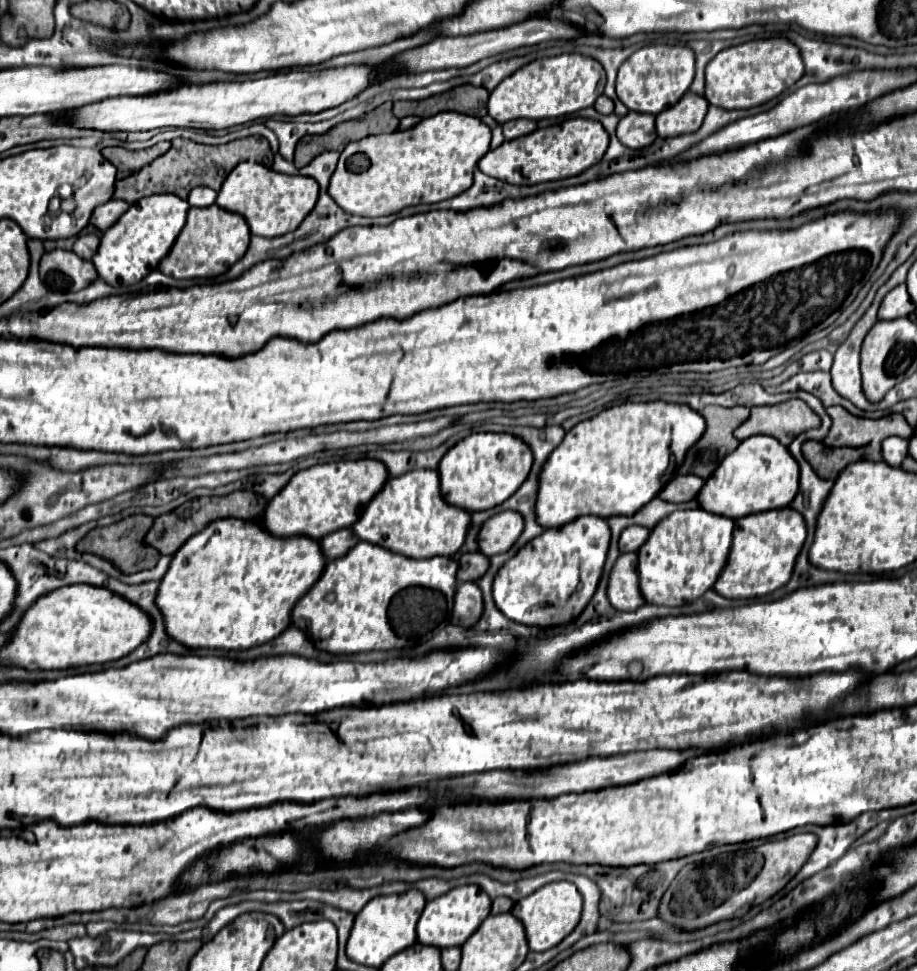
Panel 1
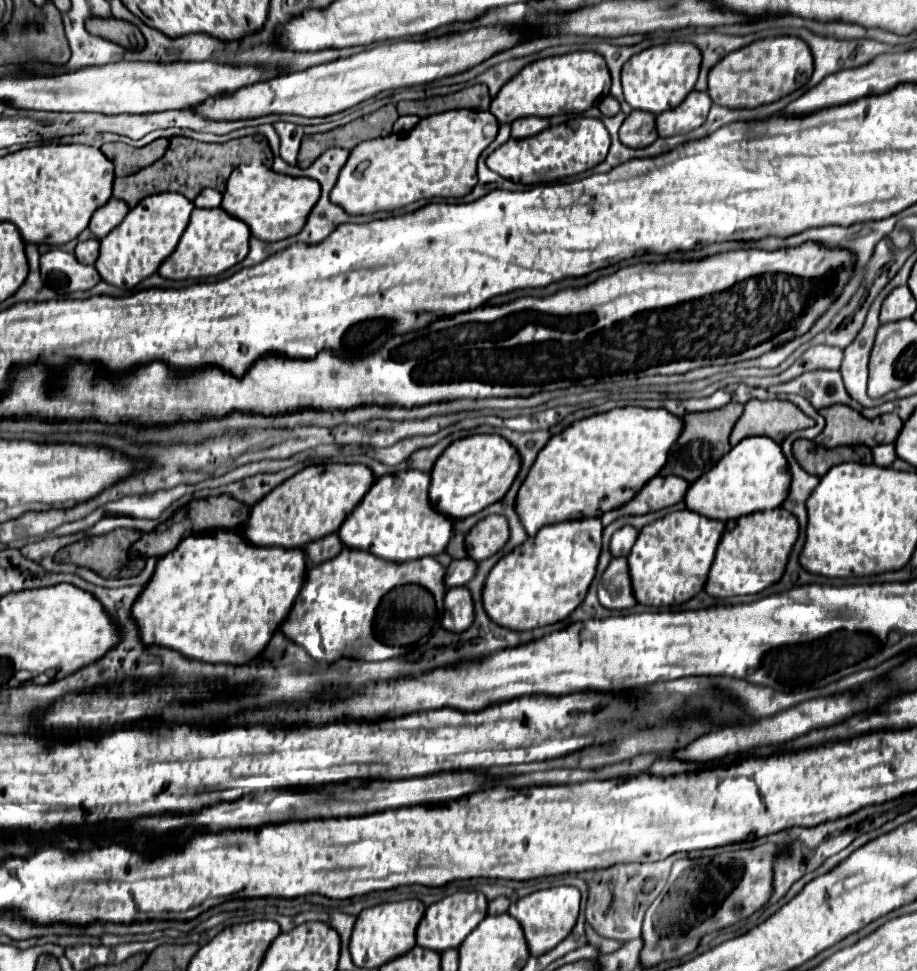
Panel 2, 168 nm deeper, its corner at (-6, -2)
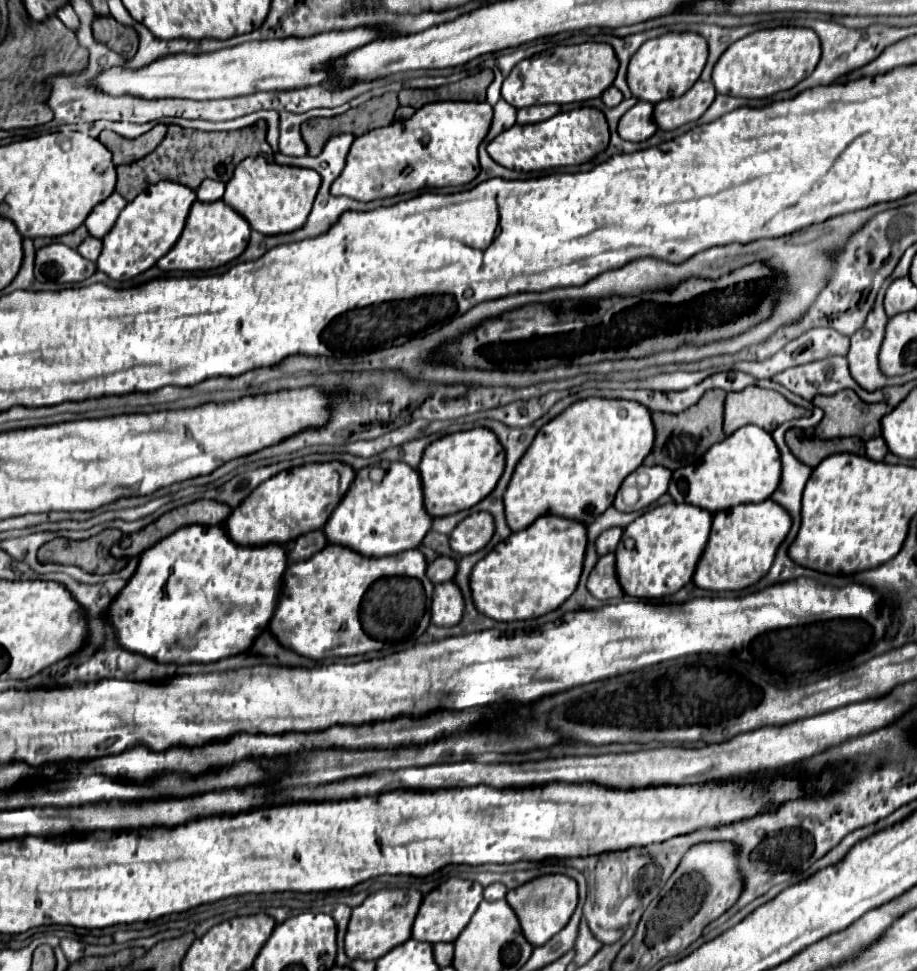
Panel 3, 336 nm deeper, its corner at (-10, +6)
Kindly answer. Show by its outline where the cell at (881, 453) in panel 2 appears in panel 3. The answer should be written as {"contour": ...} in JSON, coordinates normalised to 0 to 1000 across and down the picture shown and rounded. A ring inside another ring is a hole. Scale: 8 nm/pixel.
{"contour":[[[950,451],[943,455],[943,468],[950,474],[963,474],[963,470],[967,468],[967,459],[963,451]]]}

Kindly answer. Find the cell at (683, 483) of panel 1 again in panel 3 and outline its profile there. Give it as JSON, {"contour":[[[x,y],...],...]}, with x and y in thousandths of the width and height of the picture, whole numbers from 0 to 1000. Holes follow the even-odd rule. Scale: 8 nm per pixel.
{"contour":[[[697,480],[692,486],[688,486],[688,490],[684,490],[684,494],[679,494],[668,521],[677,527],[699,525],[710,517],[714,517],[719,511],[723,511],[730,503],[730,496],[732,496],[732,484],[721,480],[710,480],[710,482]],[[682,503],[692,503],[697,507],[697,515],[690,521],[682,521],[682,515],[679,515]]]}

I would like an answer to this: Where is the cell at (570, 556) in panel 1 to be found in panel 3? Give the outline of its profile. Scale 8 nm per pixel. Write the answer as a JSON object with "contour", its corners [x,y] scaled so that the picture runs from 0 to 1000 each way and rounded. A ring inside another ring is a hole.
{"contour":[[[588,531],[588,536],[579,540],[579,544],[570,544],[570,548],[559,548],[553,556],[544,558],[527,577],[522,577],[516,583],[511,593],[511,606],[518,626],[542,641],[588,636],[610,626],[629,606],[636,585],[638,564],[640,564],[640,550],[636,540],[627,540],[625,536],[614,536],[612,531]]]}

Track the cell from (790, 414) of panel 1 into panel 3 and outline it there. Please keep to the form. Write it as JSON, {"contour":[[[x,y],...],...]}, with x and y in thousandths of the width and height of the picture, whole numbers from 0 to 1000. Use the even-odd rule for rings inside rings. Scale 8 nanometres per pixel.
{"contour":[[[819,398],[808,404],[793,406],[788,443],[793,449],[797,449],[804,441],[812,437],[823,437],[836,445],[843,445],[854,435],[876,428],[884,428],[884,422],[869,420],[867,416],[858,414],[850,404]]]}

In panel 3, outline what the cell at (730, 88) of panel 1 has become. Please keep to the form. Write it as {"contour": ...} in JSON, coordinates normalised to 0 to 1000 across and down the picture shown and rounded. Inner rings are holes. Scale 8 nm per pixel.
{"contour":[[[850,27],[841,31],[826,31],[810,41],[797,45],[778,70],[778,87],[784,97],[808,101],[836,101],[845,95],[860,93],[882,78],[895,58],[893,39],[884,29]]]}

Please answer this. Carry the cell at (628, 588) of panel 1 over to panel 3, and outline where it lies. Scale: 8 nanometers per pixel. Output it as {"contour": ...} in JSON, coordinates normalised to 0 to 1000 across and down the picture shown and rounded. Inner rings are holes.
{"contour":[[[668,571],[655,573],[651,577],[649,585],[642,591],[640,608],[651,618],[666,618],[666,616],[677,616],[679,614],[679,608],[675,604],[673,591],[671,591],[671,573]]]}

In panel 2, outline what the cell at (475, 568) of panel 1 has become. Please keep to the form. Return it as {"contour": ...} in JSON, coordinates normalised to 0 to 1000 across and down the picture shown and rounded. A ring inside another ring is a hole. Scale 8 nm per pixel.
{"contour":[[[511,575],[494,577],[492,583],[487,585],[485,601],[487,601],[490,606],[492,606],[492,604],[507,604],[511,597],[518,595],[518,589],[520,589],[520,579],[518,579],[518,577],[511,577]]]}

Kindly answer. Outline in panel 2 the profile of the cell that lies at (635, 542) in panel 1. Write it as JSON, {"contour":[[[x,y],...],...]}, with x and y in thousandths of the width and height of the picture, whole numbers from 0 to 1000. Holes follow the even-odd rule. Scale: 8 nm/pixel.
{"contour":[[[679,542],[677,546],[673,546],[666,554],[668,573],[684,573],[684,568],[688,568],[692,560],[692,552],[697,552],[697,546],[690,542]]]}

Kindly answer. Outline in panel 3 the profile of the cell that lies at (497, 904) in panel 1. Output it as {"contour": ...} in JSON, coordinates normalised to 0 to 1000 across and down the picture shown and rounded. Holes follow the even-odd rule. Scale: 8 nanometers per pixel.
{"contour":[[[535,910],[527,917],[527,925],[533,927],[533,929],[540,929],[540,927],[549,927],[553,921],[553,915],[549,910]]]}

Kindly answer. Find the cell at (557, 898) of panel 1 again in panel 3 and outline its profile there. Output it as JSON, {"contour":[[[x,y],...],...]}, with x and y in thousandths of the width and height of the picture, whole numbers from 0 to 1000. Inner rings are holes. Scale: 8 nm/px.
{"contour":[[[594,900],[577,906],[575,910],[555,917],[553,919],[553,929],[564,941],[568,950],[568,958],[573,966],[581,974],[592,974],[597,968],[601,968],[607,960],[614,958],[618,947],[623,945],[623,939],[627,939],[629,933],[629,910],[625,904],[616,900]]]}

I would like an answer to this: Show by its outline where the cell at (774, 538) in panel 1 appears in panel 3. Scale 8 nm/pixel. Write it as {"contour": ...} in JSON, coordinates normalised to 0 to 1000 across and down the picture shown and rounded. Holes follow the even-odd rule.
{"contour":[[[841,515],[828,519],[806,519],[802,523],[778,529],[775,556],[771,568],[762,577],[758,604],[767,608],[810,608],[826,601],[845,577],[845,568],[863,544],[863,531]]]}

